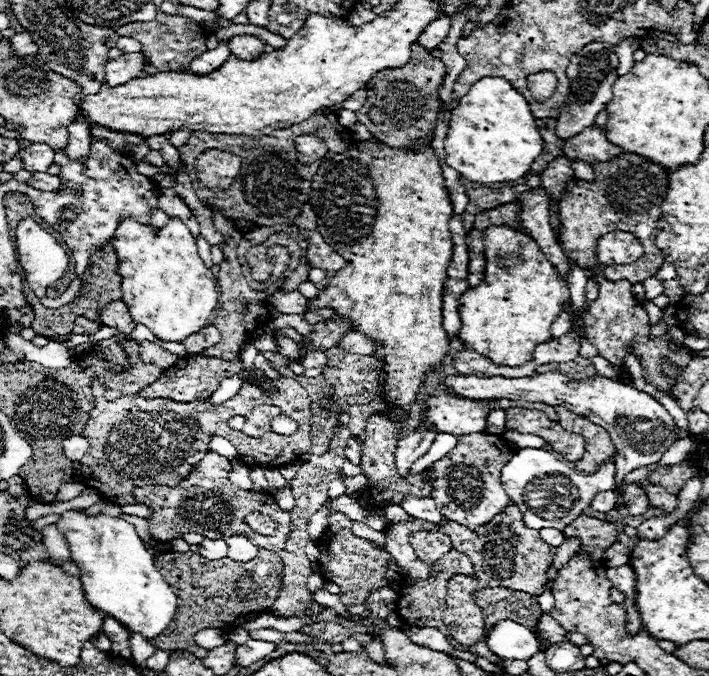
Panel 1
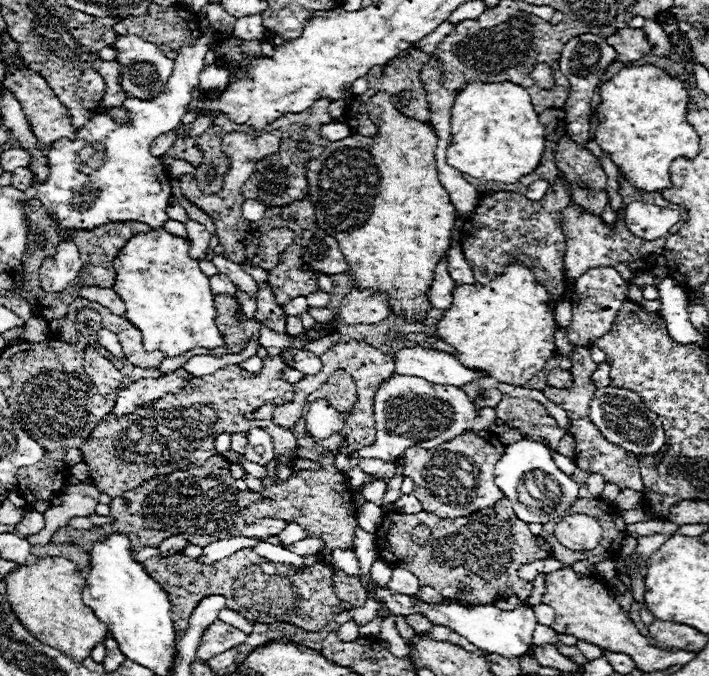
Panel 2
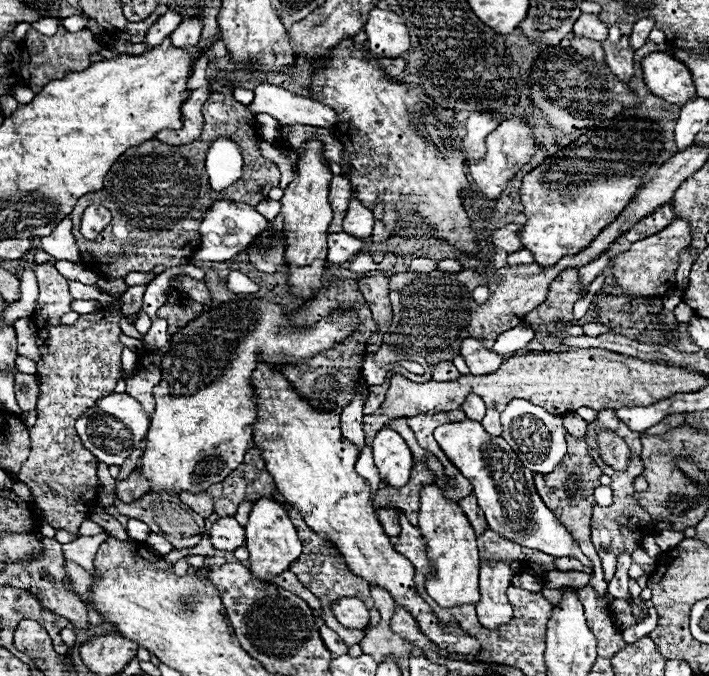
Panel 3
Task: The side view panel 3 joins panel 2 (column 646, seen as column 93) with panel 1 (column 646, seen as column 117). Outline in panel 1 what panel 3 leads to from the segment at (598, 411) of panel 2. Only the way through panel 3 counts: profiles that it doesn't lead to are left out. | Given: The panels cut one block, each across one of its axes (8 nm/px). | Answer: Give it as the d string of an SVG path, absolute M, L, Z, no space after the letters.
M546 372L532 378L502 378L502 376L482 378L474 374L458 374L458 376L446 376L444 384L448 392L464 398L530 400L530 402L546 402L550 406L566 406L568 410L574 410L574 414L608 430L618 452L616 476L620 480L624 480L624 476L636 468L658 462L660 456L676 442L676 422L658 400L654 400L646 392L636 390L634 386L620 384L604 376L592 376L580 382L572 382L556 372Z

